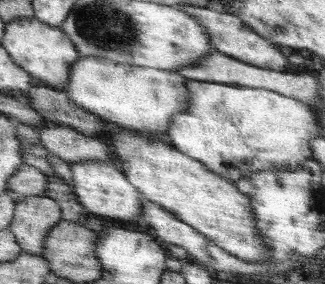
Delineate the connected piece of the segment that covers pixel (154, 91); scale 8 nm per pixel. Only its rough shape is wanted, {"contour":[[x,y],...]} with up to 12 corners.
{"contour":[[81,57],[63,90],[129,131],[165,133],[188,78]]}

